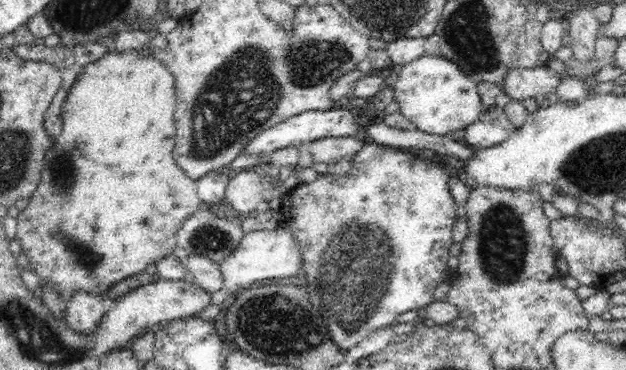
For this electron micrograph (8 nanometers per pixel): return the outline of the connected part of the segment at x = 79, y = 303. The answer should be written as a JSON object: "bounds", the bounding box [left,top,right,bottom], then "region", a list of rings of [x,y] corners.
{"bounds":[65,290,112,336],"region":[[[77,290],[67,302],[65,314],[69,328],[84,336],[90,336],[98,328],[98,323],[112,303],[98,293]]]}

